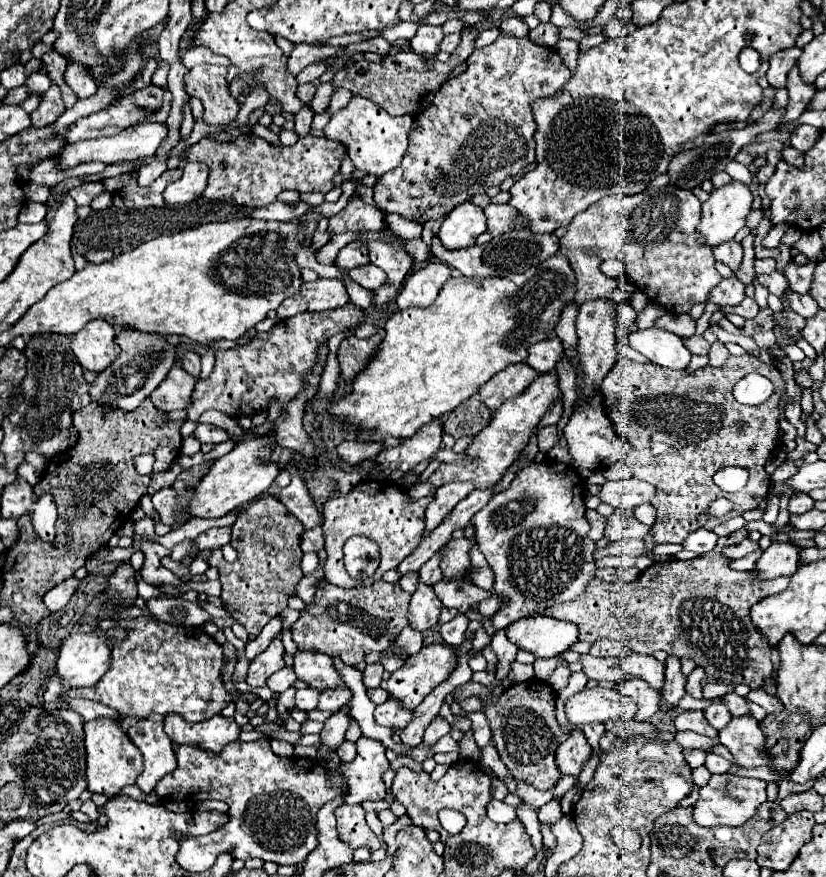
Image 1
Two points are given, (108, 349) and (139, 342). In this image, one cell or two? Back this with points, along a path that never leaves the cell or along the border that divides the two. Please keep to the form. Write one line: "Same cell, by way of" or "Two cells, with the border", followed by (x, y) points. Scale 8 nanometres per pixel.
Two cells, with the border (99, 373), (108, 368), (120, 355), (120, 347), (116, 344), (118, 330)

